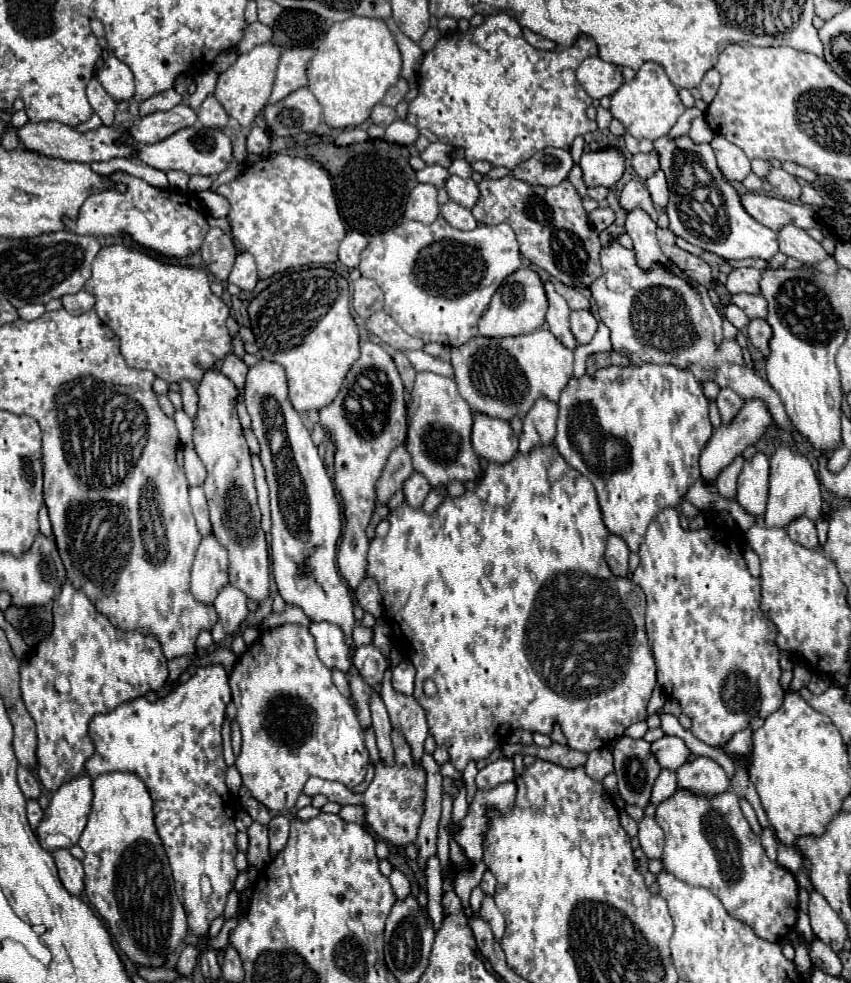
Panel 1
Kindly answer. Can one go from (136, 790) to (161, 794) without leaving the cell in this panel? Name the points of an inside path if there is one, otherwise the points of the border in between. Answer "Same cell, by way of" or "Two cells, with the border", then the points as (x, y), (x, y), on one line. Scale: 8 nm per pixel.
Two cells, with the border (117, 771), (133, 773), (134, 775), (138, 775), (138, 777), (142, 779), (153, 801), (154, 821)

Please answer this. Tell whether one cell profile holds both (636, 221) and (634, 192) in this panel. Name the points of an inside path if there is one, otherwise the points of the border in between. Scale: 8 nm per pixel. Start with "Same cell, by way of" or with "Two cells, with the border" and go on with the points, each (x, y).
Two cells, with the border (627, 212), (642, 210), (645, 214), (649, 215), (649, 218), (652, 218), (656, 222)

